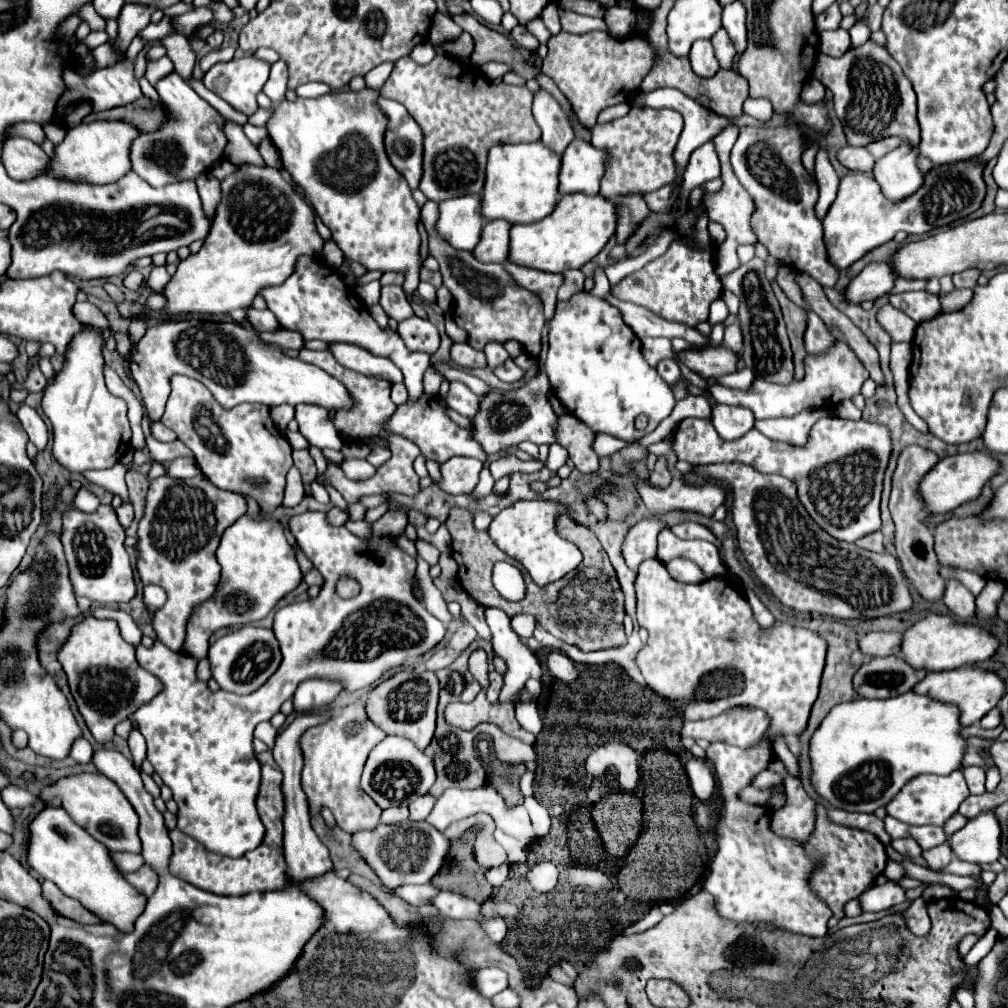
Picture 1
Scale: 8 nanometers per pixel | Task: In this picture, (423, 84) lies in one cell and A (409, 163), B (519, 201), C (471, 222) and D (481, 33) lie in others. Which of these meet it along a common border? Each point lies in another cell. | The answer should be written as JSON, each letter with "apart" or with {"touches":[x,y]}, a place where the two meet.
{"A":{"touches":[417,125]},"B":{"touches":[496,145]},"C":{"touches":[459,196]},"D":{"touches":[473,63]}}

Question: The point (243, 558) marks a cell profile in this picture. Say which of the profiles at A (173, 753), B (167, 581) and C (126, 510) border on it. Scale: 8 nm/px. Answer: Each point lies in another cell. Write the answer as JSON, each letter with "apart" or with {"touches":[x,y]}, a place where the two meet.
{"A":{"touches":[190,655]},"B":{"touches":[219,563]},"C":"apart"}

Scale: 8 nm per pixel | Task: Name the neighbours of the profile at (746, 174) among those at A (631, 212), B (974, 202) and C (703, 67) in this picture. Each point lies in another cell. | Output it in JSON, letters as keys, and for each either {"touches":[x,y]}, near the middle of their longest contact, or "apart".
{"A":"apart","B":{"touches":[826,249]},"C":"apart"}

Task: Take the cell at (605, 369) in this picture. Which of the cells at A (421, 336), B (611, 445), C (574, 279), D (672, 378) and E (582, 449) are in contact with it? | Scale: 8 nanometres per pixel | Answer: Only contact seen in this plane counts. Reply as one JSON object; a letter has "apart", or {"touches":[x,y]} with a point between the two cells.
{"A":"apart","B":{"touches":[612,436]},"C":{"touches":[570,297]},"D":{"touches":[661,378]},"E":{"touches":[581,421]}}

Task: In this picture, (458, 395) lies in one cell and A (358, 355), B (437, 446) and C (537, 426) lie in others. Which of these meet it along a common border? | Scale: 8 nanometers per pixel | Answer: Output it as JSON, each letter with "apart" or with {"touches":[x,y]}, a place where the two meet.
{"A":"apart","B":{"touches":[445,394]},"C":{"touches":[477,408]}}

